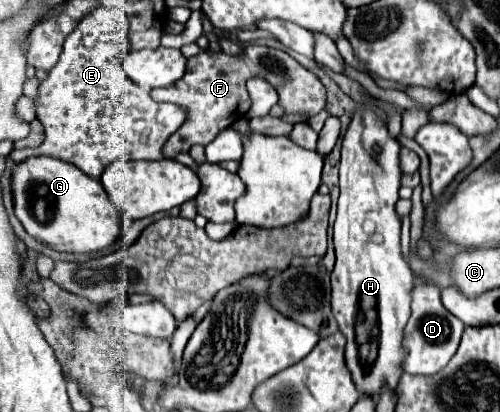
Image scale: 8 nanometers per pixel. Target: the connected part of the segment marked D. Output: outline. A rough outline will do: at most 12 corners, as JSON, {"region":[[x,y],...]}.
{"region":[[436,285],[412,291],[404,371],[438,373],[464,325]]}

